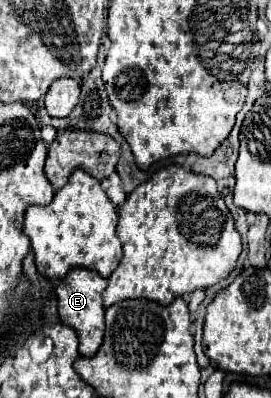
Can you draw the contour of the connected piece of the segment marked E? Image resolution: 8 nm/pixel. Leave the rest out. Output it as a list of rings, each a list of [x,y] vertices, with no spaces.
[[[81,267],[71,269],[55,287],[59,319],[61,319],[61,323],[75,329],[75,333],[79,337],[79,353],[83,357],[93,357],[103,343],[105,307],[101,301],[101,293],[105,291],[105,287],[107,287],[107,279],[99,277],[97,273],[93,273],[89,269],[81,269]]]

